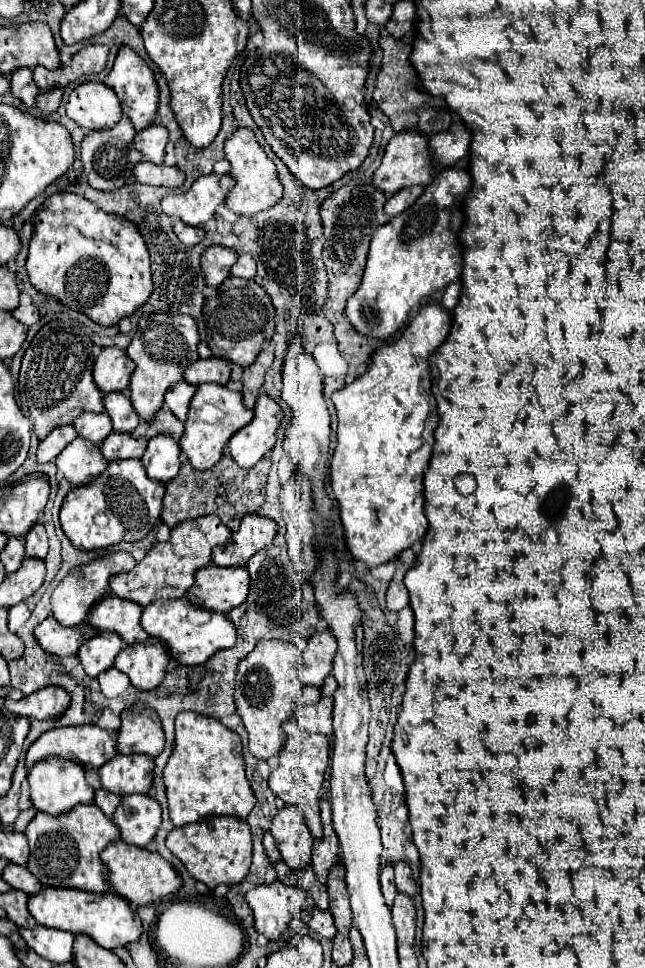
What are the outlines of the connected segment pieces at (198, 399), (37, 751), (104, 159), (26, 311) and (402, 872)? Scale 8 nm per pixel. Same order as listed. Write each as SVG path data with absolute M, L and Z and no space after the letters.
M198 386L192 402L190 402L190 412L184 422L186 430L184 436L180 438L180 448L182 452L190 458L190 464L196 470L210 470L224 454L224 448L228 440L252 420L252 410L248 410L242 404L242 394L240 392L230 392L226 386Z
M72 726L72 728L54 728L48 730L46 734L42 734L28 750L26 754L26 770L30 770L36 762L48 758L48 756L62 756L68 758L80 766L84 766L86 770L98 770L100 766L104 766L108 760L112 760L118 752L116 752L116 738L118 734L112 730L102 730L98 726Z
M122 116L120 122L110 130L94 130L82 140L82 162L84 172L88 176L88 182L96 190L116 190L126 184L126 180L132 176L134 164L142 158L134 150L134 126L130 126L130 118Z
M34 304L18 306L18 308L12 312L12 316L14 316L18 322L22 322L24 326L32 326L32 324L38 322L38 308L36 308Z
M396 862L394 872L396 872L396 888L398 888L398 892L404 892L406 896L412 898L416 894L416 884L414 884L410 866L406 862Z

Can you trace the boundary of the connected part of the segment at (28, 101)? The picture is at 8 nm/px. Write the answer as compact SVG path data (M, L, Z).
M14 70L14 74L10 74L10 92L28 108L32 108L38 96L38 86L34 86L32 70Z

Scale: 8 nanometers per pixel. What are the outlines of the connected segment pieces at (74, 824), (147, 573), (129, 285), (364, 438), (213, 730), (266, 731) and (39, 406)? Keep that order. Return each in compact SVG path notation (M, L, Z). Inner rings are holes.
M96 804L76 806L68 814L48 816L38 812L26 828L26 838L30 842L30 858L24 866L8 864L2 878L16 890L26 894L38 894L44 886L50 888L78 888L86 892L106 892L108 890L108 870L100 860L100 852L110 844L120 840L118 826L98 810Z
M200 516L194 520L186 520L172 528L170 542L156 542L142 562L136 564L134 570L126 574L116 574L110 580L110 590L114 596L132 600L140 606L148 606L154 600L182 598L188 588L194 584L196 570L208 566L212 562L210 554L214 546L222 546L230 540L232 532L222 524L218 516Z
M52 194L46 198L42 210L36 216L36 228L30 240L26 270L30 284L68 306L70 310L86 314L92 322L100 326L114 326L120 318L134 314L152 294L152 274L150 274L150 254L138 228L116 214L106 214L98 210L92 202L78 198L76 194Z
M440 304L424 306L394 344L382 346L374 352L368 370L360 378L332 394L338 414L338 444L330 464L330 486L338 502L346 548L370 570L384 562L396 560L402 550L410 548L416 540L422 540L428 530L428 520L424 516L422 476L432 456L434 430L438 424L436 400L430 390L432 378L428 358L446 340L448 332L450 314Z
M182 712L176 718L176 740L164 768L164 784L174 826L186 826L222 814L246 818L256 804L256 796L244 774L240 736L218 720L196 712Z
M260 642L240 664L238 664L238 676L236 676L236 712L240 714L250 744L248 750L260 758L268 760L272 756L278 756L286 734L282 732L282 722L288 720L298 706L304 704L316 704L320 698L318 686L302 686L298 678L298 666L300 666L302 652L290 644L290 642Z
M60 320L48 322L34 336L22 360L20 382L16 388L16 402L22 408L22 412L30 416L38 440L44 440L54 428L72 422L78 436L90 440L92 444L102 444L106 436L112 432L110 416L104 412L102 402L104 394L92 380L92 364L94 358L90 338L84 332L74 332L72 326ZM82 412L94 412L94 414L82 414Z

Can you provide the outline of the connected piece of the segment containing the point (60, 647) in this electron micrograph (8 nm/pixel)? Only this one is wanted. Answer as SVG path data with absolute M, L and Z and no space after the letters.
M54 616L40 622L34 632L42 650L46 650L48 654L54 654L54 656L76 654L78 648L84 642L88 642L90 638L94 638L96 634L98 634L98 630L94 630L94 626L90 626L88 622L74 626L74 628L66 628L66 626L58 626Z

